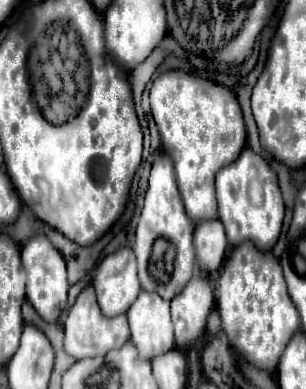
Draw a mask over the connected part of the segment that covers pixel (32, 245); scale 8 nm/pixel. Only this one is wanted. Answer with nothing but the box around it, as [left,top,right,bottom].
[22,234,68,322]

